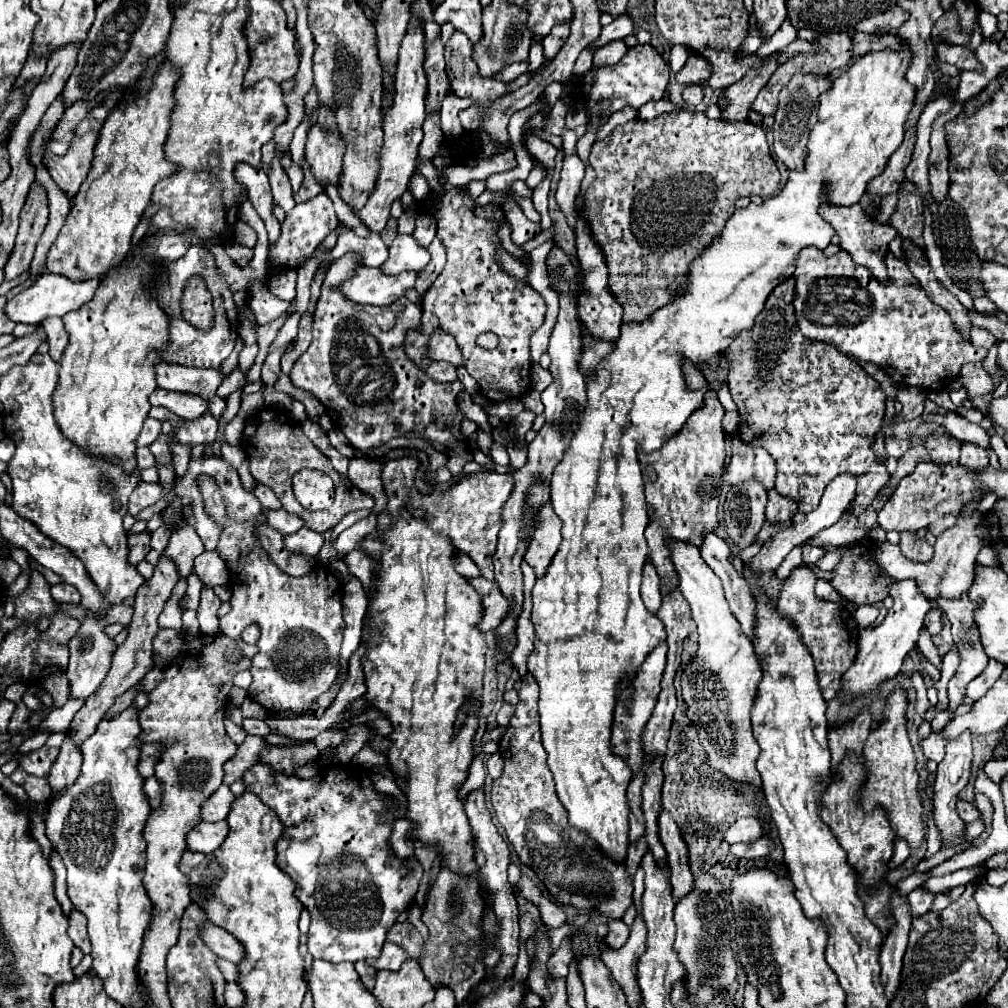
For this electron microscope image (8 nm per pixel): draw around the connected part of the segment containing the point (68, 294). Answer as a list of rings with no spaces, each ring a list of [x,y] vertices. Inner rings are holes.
[[[44,272],[40,276],[40,280],[36,280],[30,288],[22,290],[20,294],[16,294],[12,300],[8,300],[6,304],[6,314],[10,320],[14,322],[24,322],[24,324],[40,324],[44,318],[50,316],[64,316],[70,310],[76,310],[80,306],[84,306],[86,302],[92,300],[100,278],[92,278],[92,280],[84,280],[84,282],[72,282],[70,278],[62,276],[62,274],[52,274],[52,272]]]

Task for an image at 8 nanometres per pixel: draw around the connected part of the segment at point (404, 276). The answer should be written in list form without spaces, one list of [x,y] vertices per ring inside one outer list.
[[[356,268],[356,276],[342,284],[346,298],[362,304],[374,304],[386,308],[396,298],[404,296],[406,290],[414,288],[418,272],[400,272],[396,276],[384,274],[380,268]]]

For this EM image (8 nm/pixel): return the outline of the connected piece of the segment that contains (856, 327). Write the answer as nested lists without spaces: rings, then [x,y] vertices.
[[[810,246],[798,254],[796,262],[796,298],[794,310],[802,334],[810,340],[820,340],[824,344],[836,346],[840,352],[854,356],[860,362],[872,362],[880,366],[892,380],[904,386],[918,386],[922,390],[948,390],[952,382],[958,380],[960,370],[968,362],[980,362],[986,358],[988,350],[974,346],[966,340],[958,328],[952,324],[950,314],[934,304],[918,280],[900,282],[898,272],[906,270],[906,262],[896,258],[892,252],[886,252],[886,268],[890,280],[878,282],[866,266],[858,266],[846,250],[840,250],[834,256],[824,256],[822,250]]]

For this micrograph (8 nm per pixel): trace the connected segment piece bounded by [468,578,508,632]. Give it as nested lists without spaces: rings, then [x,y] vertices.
[[[470,578],[468,582],[476,588],[476,592],[478,592],[480,598],[482,598],[482,608],[484,608],[482,626],[484,626],[484,632],[496,630],[498,624],[502,622],[502,618],[504,618],[506,612],[508,612],[508,602],[504,600],[498,584],[496,584],[496,582],[482,580],[482,578]]]

